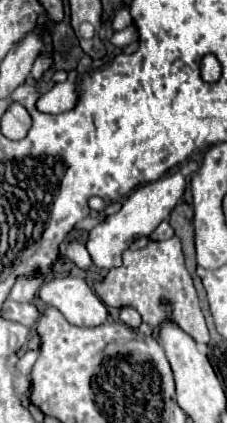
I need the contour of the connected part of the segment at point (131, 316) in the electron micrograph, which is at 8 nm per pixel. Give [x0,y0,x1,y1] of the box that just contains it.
[121,307,141,329]

